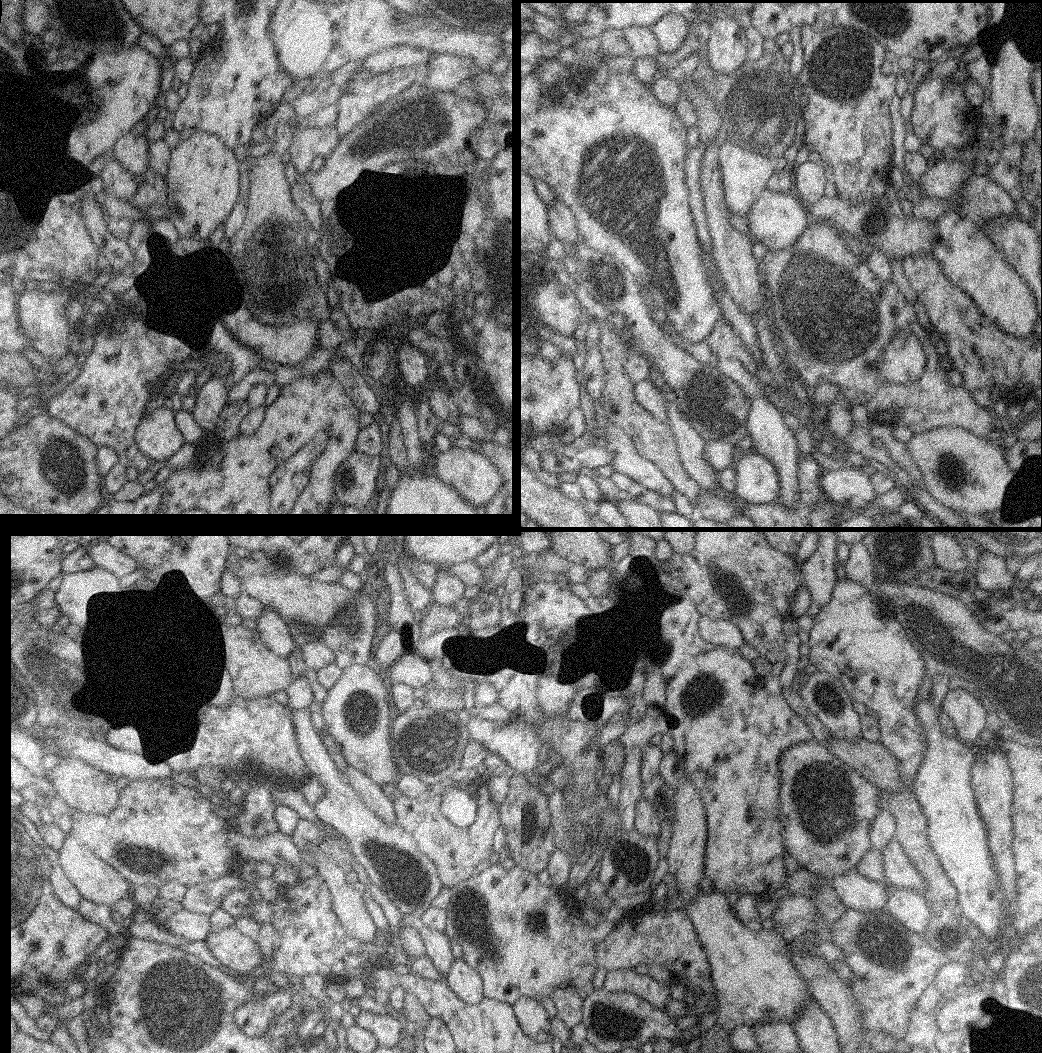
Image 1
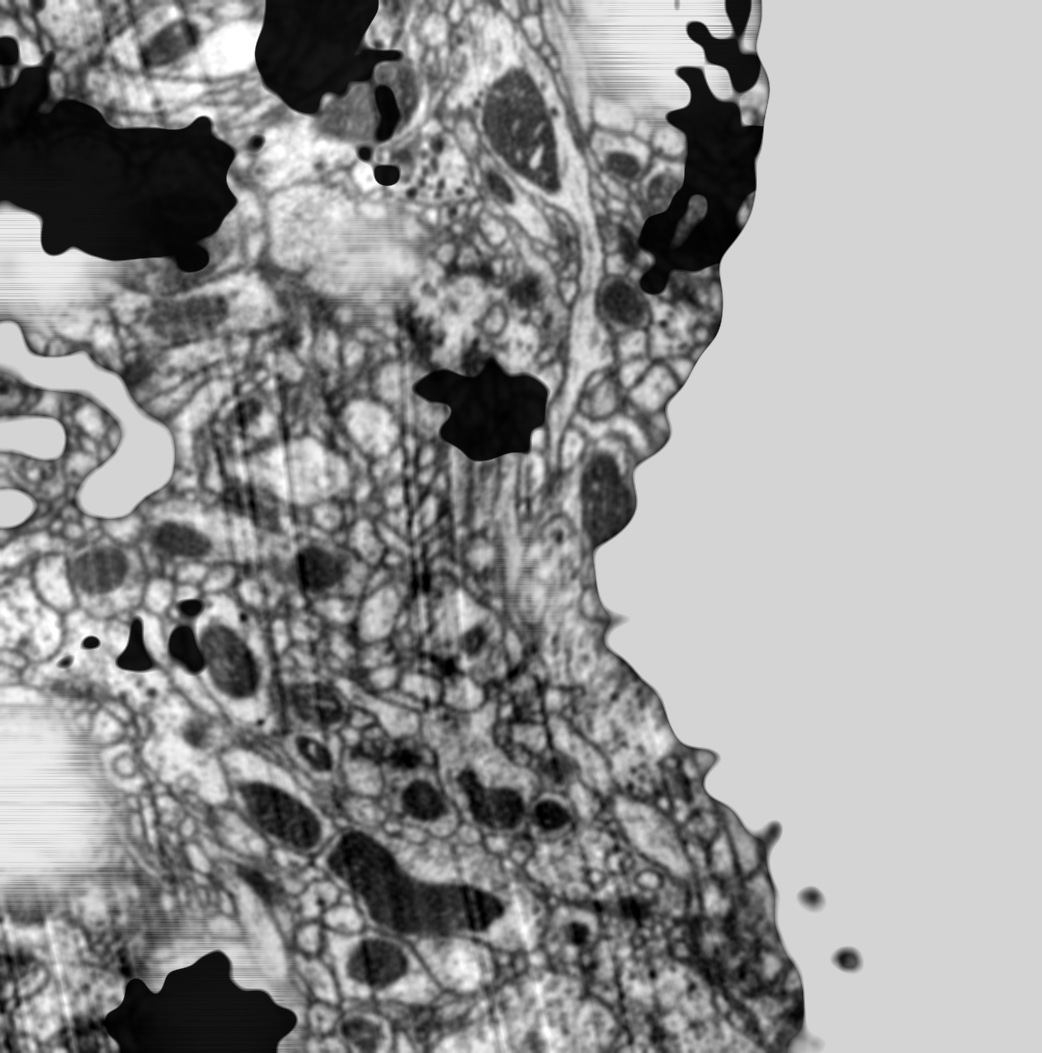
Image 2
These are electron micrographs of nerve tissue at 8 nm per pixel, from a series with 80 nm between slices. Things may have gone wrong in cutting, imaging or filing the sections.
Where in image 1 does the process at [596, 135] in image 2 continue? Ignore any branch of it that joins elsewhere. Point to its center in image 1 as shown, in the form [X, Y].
[778, 220]

